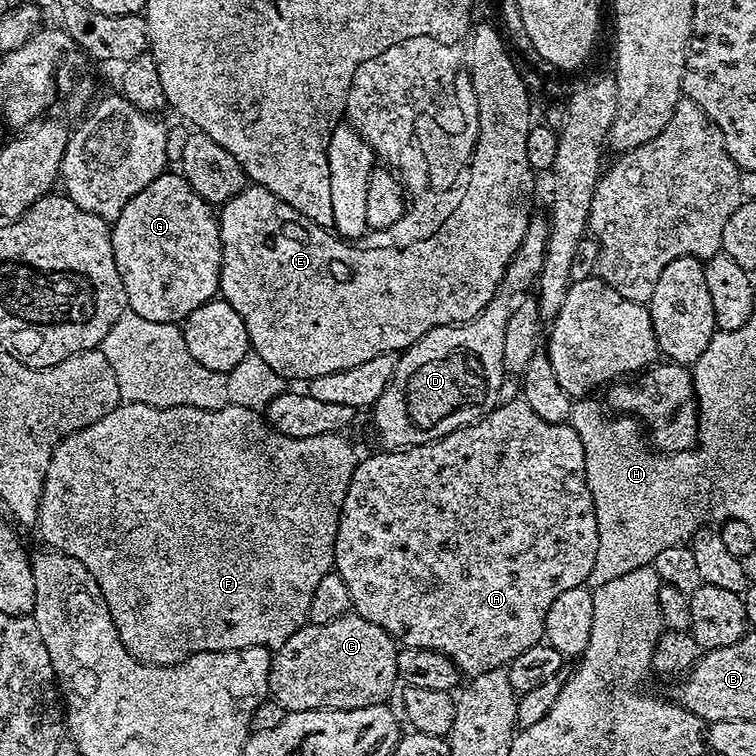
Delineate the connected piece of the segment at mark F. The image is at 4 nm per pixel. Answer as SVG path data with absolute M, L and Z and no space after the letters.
M121 402L114 410L110 410L110 414L98 418L98 422L94 422L77 432L72 432L66 439L60 441L50 458L50 466L46 470L46 478L44 479L42 494L40 495L40 512L34 521L34 528L40 531L40 536L48 543L45 545L49 549L64 552L70 558L78 558L78 562L82 562L82 566L86 566L86 570L90 570L90 574L98 582L98 586L106 598L106 606L110 610L110 618L118 630L118 638L122 642L122 646L126 646L126 650L135 660L140 660L143 664L177 664L185 660L186 657L193 656L199 652L225 652L226 650L242 650L250 646L275 650L283 646L286 638L290 638L290 634L294 634L299 628L304 627L308 620L310 598L313 597L315 587L318 586L318 582L322 582L324 575L333 571L334 568L332 559L334 558L336 531L340 521L340 507L346 498L346 490L350 486L350 478L354 474L358 463L358 455L356 456L355 450L343 440L344 438L340 434L311 436L310 438L290 438L277 432L275 427L269 424L267 419L257 409L238 406L237 404L227 404L222 410L198 410L194 406L155 408L145 404Z

